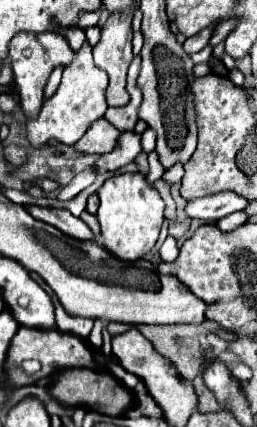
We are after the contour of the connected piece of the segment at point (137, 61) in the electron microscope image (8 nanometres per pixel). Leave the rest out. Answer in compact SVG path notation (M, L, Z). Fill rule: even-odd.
M135 55L135 59L129 65L129 75L127 75L127 91L131 95L131 103L127 107L117 107L117 109L107 109L105 119L115 125L119 131L131 131L137 123L137 111L141 105L141 93L139 93L139 85L137 85L137 77L139 77L139 69L141 69L141 57Z

